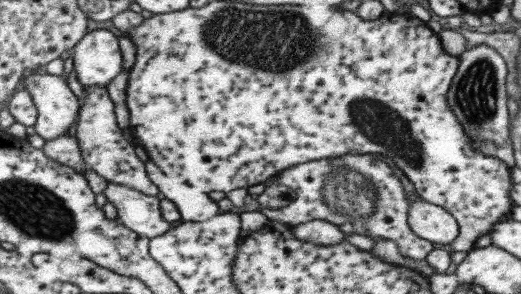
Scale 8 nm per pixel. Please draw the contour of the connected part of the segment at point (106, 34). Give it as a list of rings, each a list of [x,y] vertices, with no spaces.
[[[106,29],[86,32],[70,50],[72,70],[81,85],[105,87],[122,72],[118,39]]]

